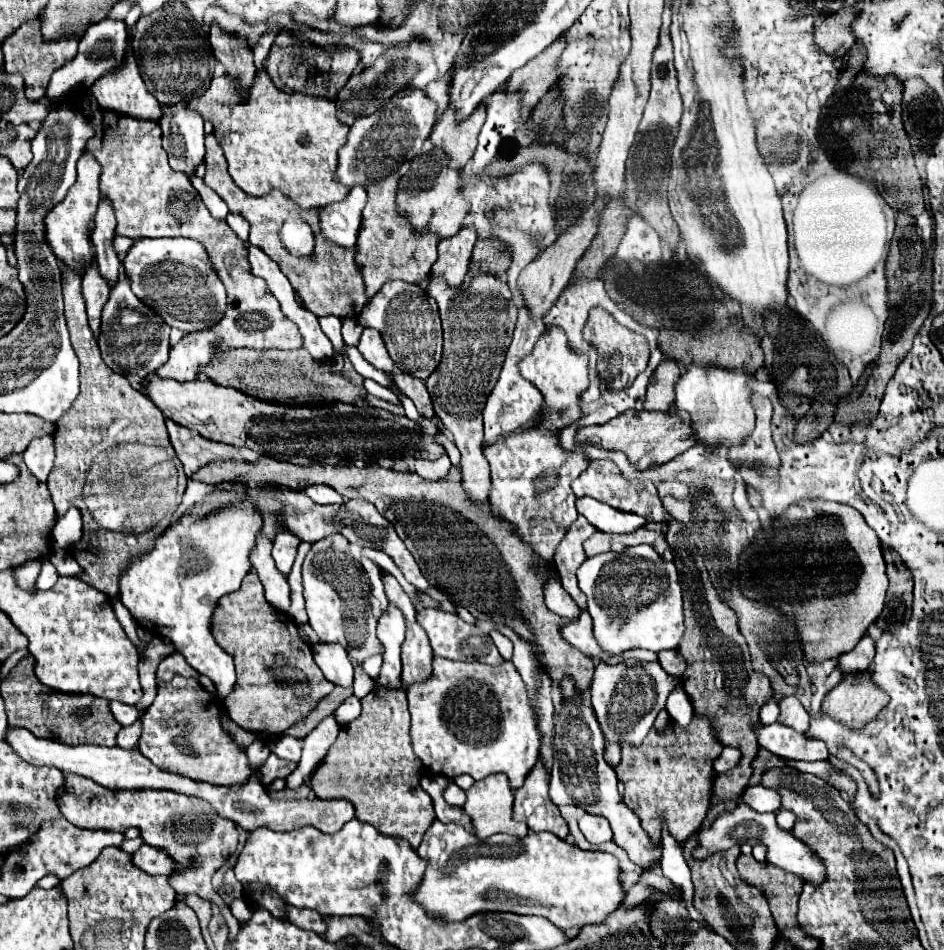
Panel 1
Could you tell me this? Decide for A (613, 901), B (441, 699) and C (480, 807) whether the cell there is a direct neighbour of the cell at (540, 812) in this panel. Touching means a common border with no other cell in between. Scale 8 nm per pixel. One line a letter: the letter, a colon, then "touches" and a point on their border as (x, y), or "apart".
A: touches (549, 832)
B: touches (528, 772)
C: touches (512, 813)

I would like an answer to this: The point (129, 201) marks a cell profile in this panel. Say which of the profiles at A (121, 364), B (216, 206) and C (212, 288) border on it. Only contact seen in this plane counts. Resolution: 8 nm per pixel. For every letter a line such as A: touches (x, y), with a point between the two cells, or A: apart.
A: touches (164, 362)
B: touches (203, 202)
C: touches (211, 266)

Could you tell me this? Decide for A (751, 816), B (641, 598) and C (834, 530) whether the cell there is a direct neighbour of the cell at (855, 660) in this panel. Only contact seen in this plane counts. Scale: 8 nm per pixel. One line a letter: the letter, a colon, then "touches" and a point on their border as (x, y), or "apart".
A: apart
B: apart
C: touches (852, 648)

